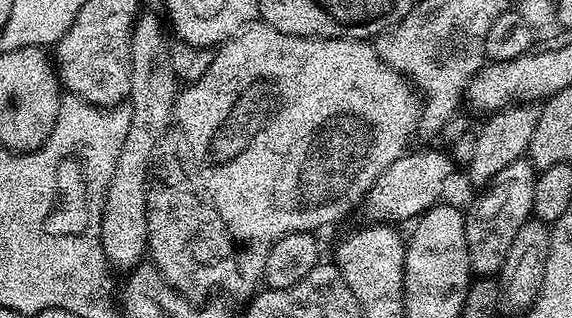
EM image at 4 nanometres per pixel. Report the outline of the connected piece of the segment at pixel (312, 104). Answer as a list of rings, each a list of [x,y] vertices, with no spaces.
[[[263,21],[248,24],[244,30],[239,31],[233,39],[227,39],[225,43],[219,44],[215,48],[212,60],[208,63],[208,68],[200,75],[197,83],[192,83],[188,88],[181,90],[176,96],[176,104],[172,110],[172,124],[168,126],[168,131],[160,136],[160,144],[156,147],[156,157],[154,160],[154,178],[151,180],[148,189],[148,249],[147,254],[150,256],[150,262],[160,270],[160,276],[167,283],[180,292],[182,295],[189,297],[196,295],[204,295],[211,287],[221,287],[224,291],[229,291],[232,295],[245,295],[251,297],[256,294],[261,286],[264,278],[264,266],[266,265],[266,257],[270,253],[270,249],[279,239],[286,237],[290,233],[298,233],[299,231],[319,232],[319,227],[328,227],[331,223],[336,223],[339,219],[344,219],[352,210],[361,206],[362,200],[368,194],[369,189],[374,185],[374,181],[378,181],[378,177],[382,177],[382,173],[390,165],[394,165],[394,161],[398,161],[400,155],[405,154],[409,150],[408,142],[412,139],[412,134],[417,134],[420,117],[422,114],[422,99],[418,94],[415,86],[400,72],[396,71],[390,65],[386,65],[386,61],[382,61],[382,57],[378,57],[375,46],[366,39],[322,39],[311,35],[291,35],[290,33],[282,33],[278,29],[274,29],[270,24]]]

